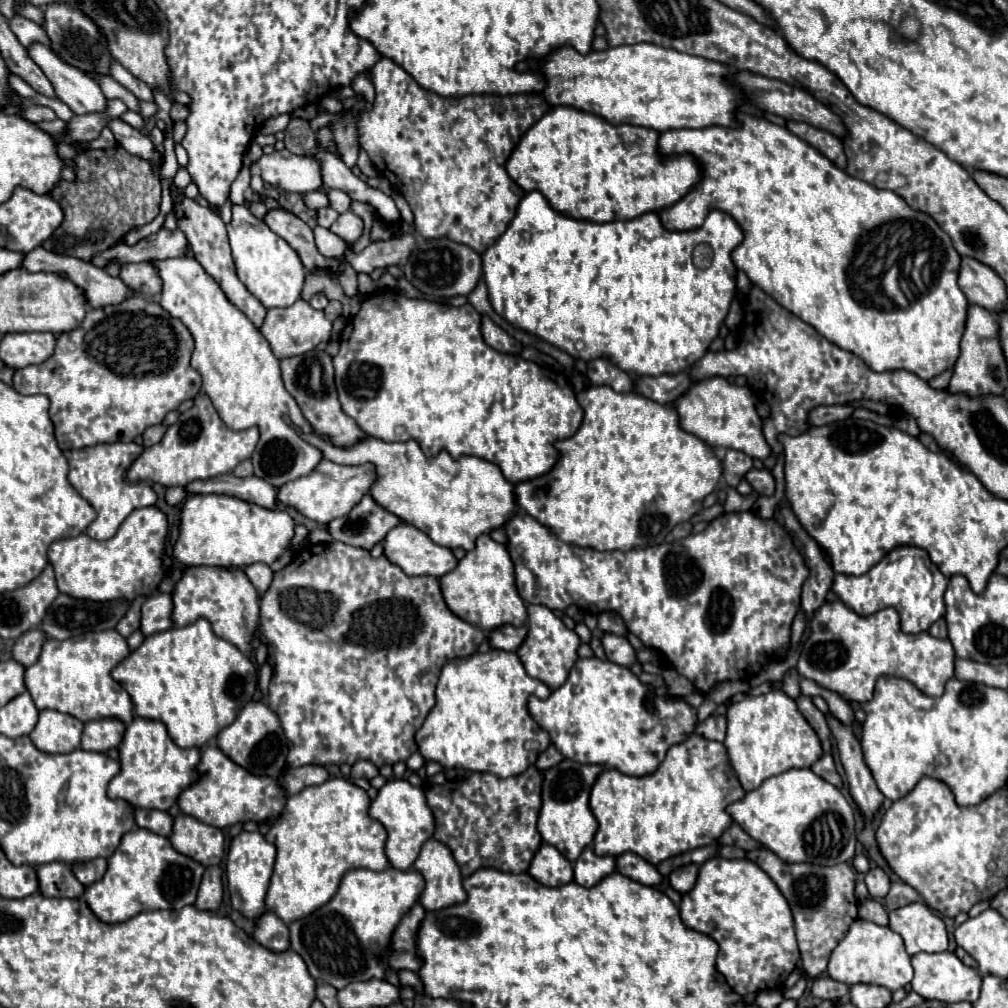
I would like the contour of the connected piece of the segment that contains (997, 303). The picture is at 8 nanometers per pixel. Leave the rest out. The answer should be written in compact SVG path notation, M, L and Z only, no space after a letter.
M963 258L959 268L959 288L967 296L969 304L999 312L1005 308L1005 284L989 266L975 258Z

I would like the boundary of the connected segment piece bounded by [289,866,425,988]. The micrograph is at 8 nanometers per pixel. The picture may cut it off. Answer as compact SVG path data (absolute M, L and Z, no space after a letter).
M393 866L381 870L381 872L373 872L373 870L349 870L341 884L337 894L319 910L315 910L311 916L295 920L293 924L289 924L291 930L291 948L305 960L311 976L315 976L319 982L331 984L335 988L345 988L349 982L355 980L369 980L369 978L385 978L385 972L381 966L379 968L379 960L381 956L385 956L385 946L391 940L393 930L397 928L401 916L419 900L421 890L423 890L423 876L417 870L397 870Z

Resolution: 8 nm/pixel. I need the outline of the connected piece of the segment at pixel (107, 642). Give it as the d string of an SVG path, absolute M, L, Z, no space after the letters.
M117 630L93 632L87 638L45 640L39 660L25 668L25 688L39 710L59 710L89 722L95 718L119 718L125 724L133 720L129 694L111 678L111 670L129 654L129 646Z

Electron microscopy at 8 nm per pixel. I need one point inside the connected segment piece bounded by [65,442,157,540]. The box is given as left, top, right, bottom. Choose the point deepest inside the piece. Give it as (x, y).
(98, 473)

